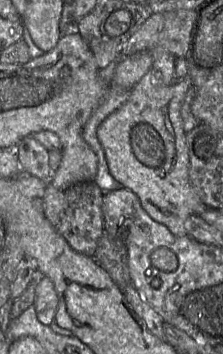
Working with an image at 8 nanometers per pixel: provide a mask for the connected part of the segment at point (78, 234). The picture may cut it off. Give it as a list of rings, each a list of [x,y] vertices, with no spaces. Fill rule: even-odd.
[[[95,181],[68,188],[65,191],[66,209],[56,227],[74,251],[92,258],[104,232],[103,195]]]

